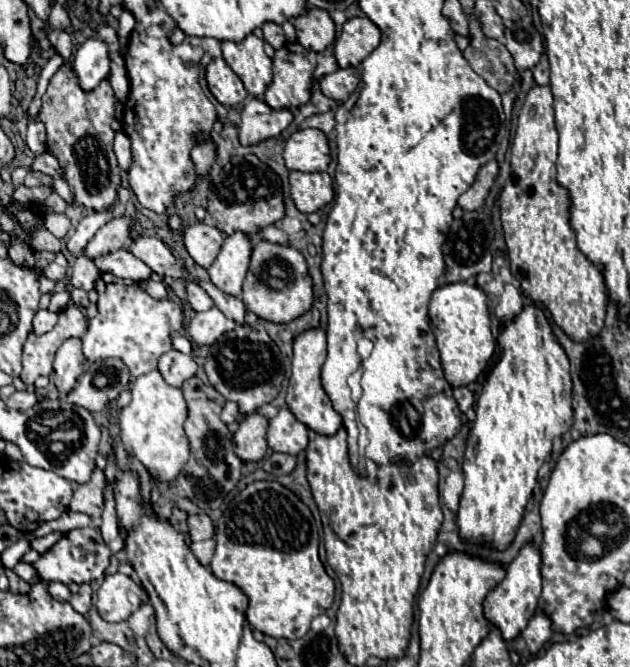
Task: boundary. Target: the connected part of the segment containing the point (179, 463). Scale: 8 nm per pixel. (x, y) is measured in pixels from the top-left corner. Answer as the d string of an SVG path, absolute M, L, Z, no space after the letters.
M152 370L144 376L138 376L130 386L132 400L120 412L120 432L126 450L136 456L146 468L158 474L158 480L172 482L180 468L186 464L190 448L188 438L184 434L184 420L188 416L186 400L180 388L170 386L158 370Z

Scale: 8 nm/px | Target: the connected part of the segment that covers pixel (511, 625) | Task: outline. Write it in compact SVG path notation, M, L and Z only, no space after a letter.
M526 542L520 548L518 556L510 562L506 578L494 590L490 590L490 594L484 600L484 616L502 632L504 640L516 638L526 628L526 622L534 616L538 608L538 598L542 592L540 566L542 566L540 550L532 542Z

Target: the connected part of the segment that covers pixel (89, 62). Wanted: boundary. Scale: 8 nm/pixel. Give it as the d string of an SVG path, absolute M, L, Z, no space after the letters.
M88 38L74 54L72 72L78 80L78 86L84 92L94 90L110 72L110 58L106 44L96 38Z

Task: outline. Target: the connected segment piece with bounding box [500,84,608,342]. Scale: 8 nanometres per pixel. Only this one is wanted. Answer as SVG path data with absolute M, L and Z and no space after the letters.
M532 86L522 112L518 116L518 128L512 144L510 164L512 176L500 192L500 218L510 258L510 268L514 278L520 280L524 294L532 300L542 302L550 312L556 324L576 342L598 334L604 326L608 292L604 282L604 266L588 260L576 246L576 232L570 226L570 194L556 182L556 150L558 150L558 132L554 128L554 96L550 86Z

